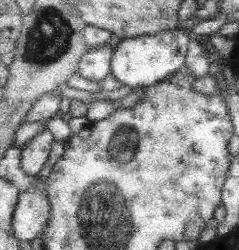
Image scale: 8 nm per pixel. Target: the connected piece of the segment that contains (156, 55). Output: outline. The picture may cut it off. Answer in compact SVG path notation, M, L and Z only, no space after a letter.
M179 27L171 31L121 40L114 50L112 73L130 88L144 89L156 85L185 66L189 39L187 33Z

